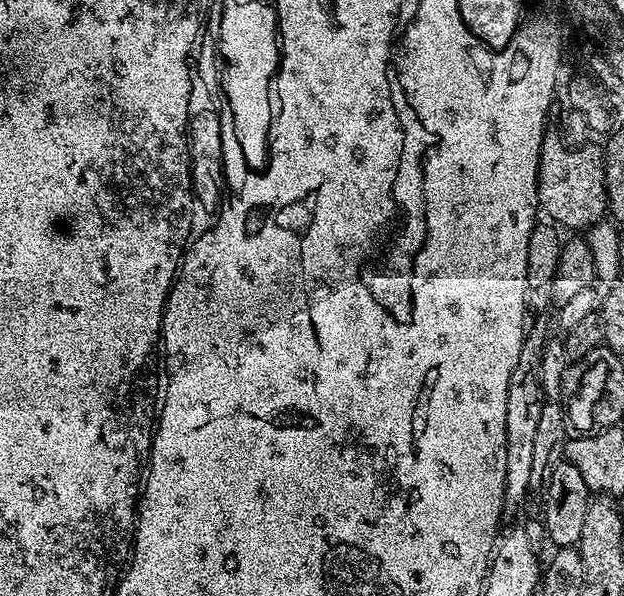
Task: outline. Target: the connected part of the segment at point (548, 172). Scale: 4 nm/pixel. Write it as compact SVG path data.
M548 129L543 136L538 162L538 204L550 221L564 229L585 230L608 213L604 184L604 149L599 144L569 148L558 132Z

